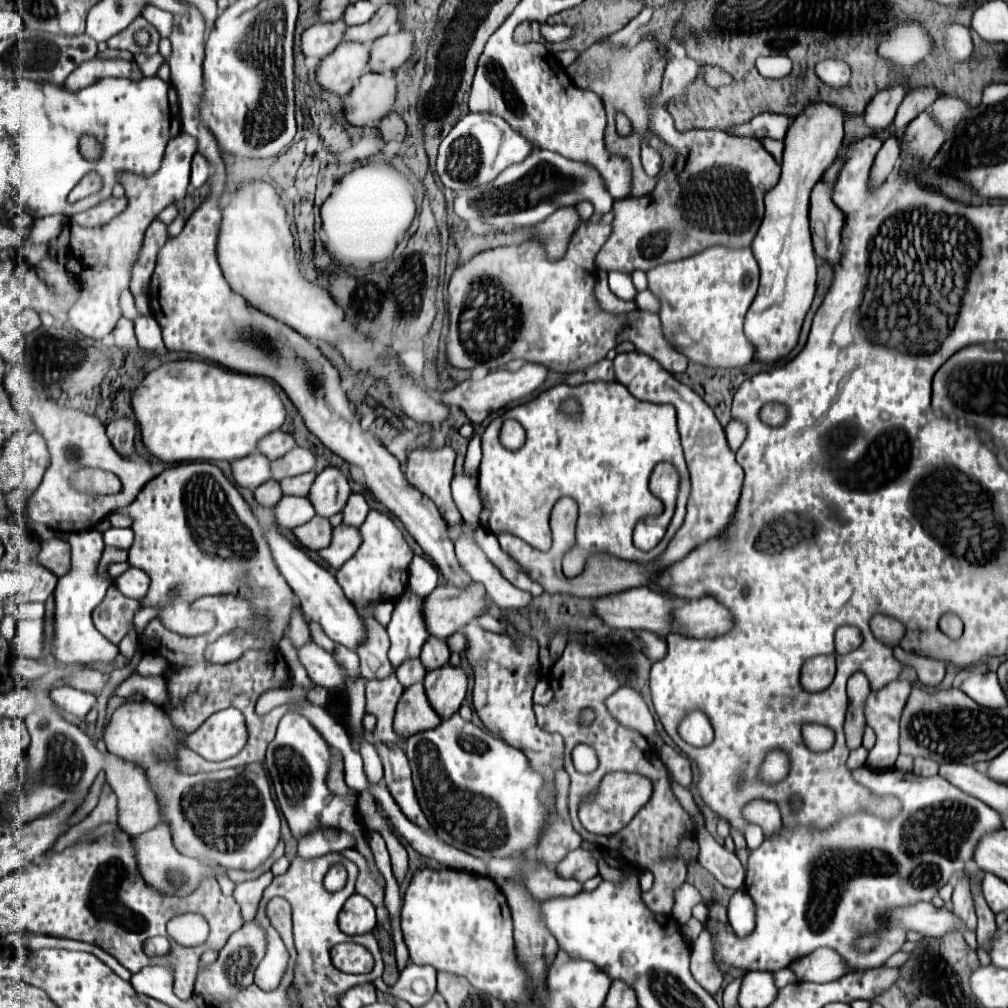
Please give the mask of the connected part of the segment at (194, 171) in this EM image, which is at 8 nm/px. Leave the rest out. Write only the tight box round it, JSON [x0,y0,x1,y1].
[191,152,211,188]

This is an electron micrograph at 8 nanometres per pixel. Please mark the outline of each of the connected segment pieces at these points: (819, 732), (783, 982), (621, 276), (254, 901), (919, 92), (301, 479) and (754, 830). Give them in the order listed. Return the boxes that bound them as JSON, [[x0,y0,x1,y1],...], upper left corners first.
[[803,724,833,750],[771,968,797,988],[609,272,637,300],[233,872,271,922],[893,88,941,130],[279,470,317,496],[745,824,763,850]]

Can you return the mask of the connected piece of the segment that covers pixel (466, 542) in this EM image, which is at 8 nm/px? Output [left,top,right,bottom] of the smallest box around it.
[455,522,531,608]

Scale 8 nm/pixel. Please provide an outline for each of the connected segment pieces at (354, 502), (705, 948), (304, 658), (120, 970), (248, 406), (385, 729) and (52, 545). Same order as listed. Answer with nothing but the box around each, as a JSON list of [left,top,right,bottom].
[[341,494,369,528],[691,928,723,996],[297,640,343,688],[85,950,131,980],[131,360,285,462],[363,674,403,742],[35,538,71,576]]

